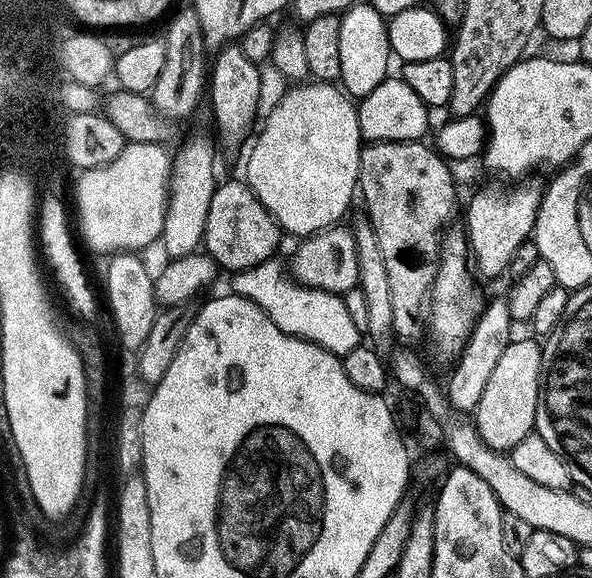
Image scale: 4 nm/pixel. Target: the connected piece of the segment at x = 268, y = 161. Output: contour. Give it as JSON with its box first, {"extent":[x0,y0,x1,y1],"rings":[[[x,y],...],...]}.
{"extent":[243,81,362,235],"rings":[[[305,81],[293,85],[276,102],[268,114],[252,151],[244,166],[243,181],[258,196],[285,235],[317,234],[328,226],[335,226],[358,194],[360,180],[360,152],[362,139],[353,99],[339,85],[330,82]]]}

